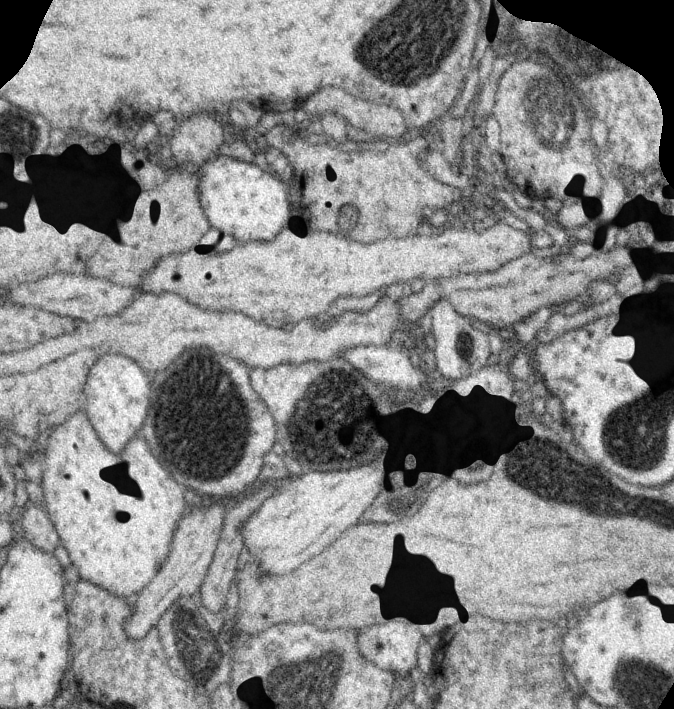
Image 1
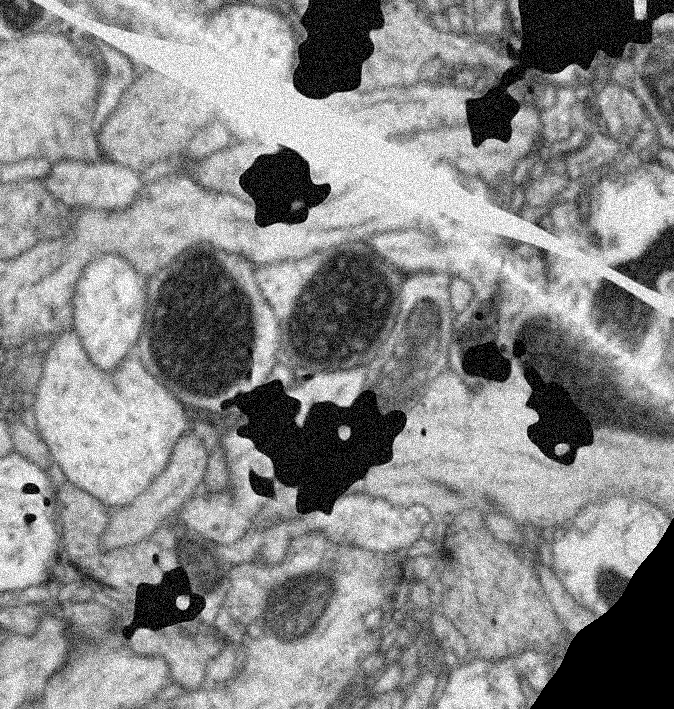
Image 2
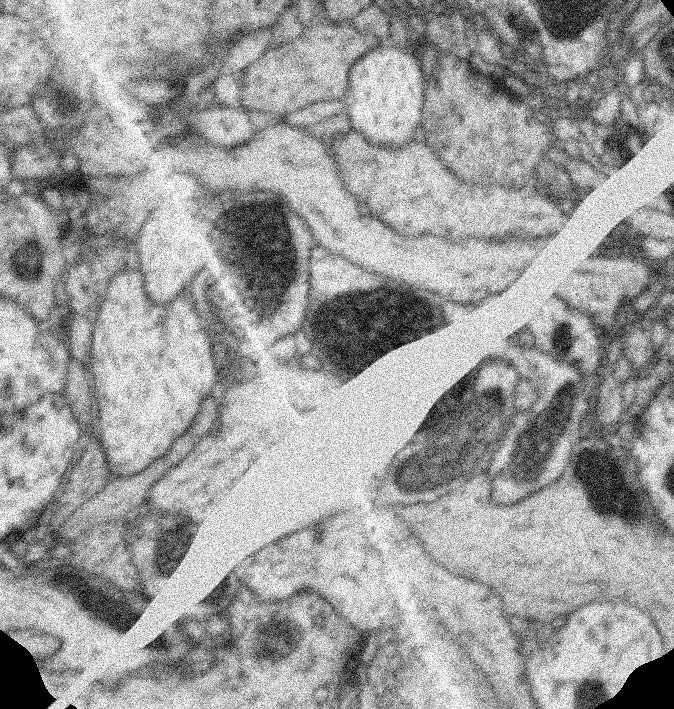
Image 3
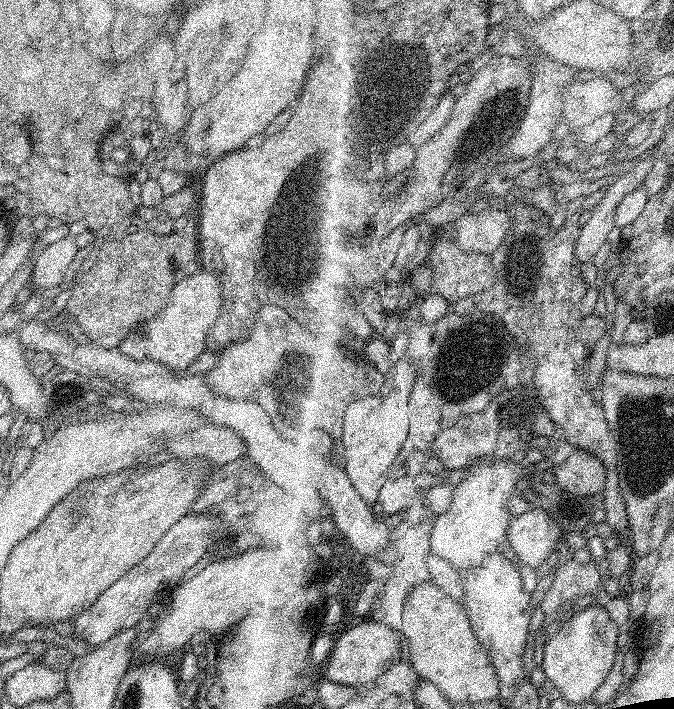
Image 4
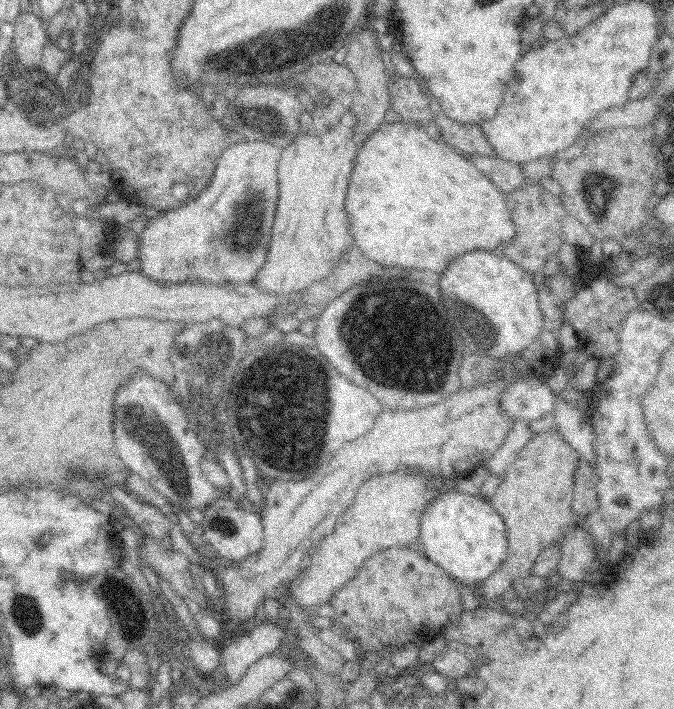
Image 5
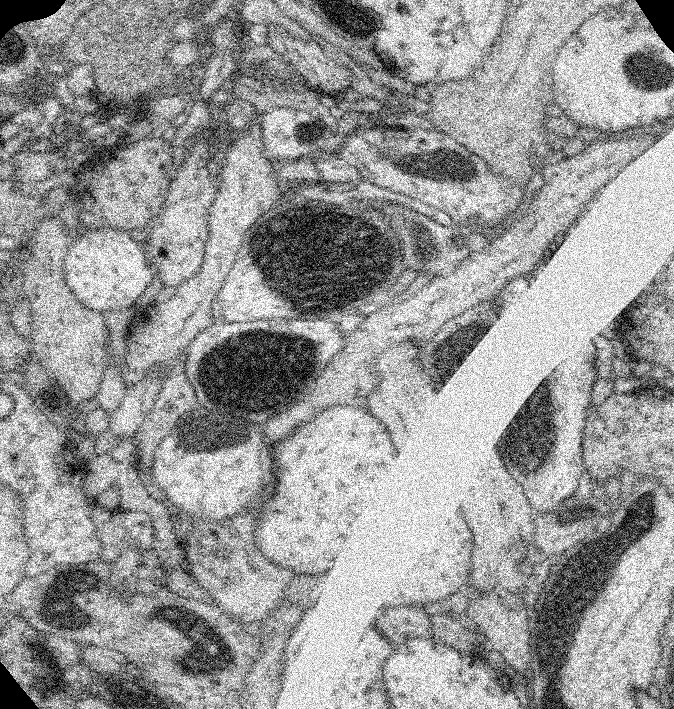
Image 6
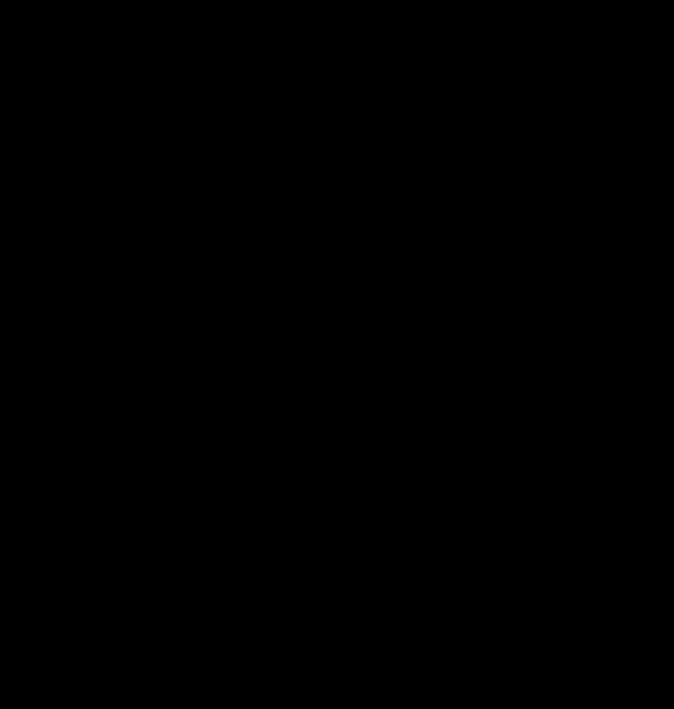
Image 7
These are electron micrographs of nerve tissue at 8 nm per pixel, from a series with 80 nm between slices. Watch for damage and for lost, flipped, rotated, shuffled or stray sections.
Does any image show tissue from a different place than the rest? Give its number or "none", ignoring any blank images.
4

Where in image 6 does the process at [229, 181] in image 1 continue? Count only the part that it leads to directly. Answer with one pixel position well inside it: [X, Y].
[105, 269]

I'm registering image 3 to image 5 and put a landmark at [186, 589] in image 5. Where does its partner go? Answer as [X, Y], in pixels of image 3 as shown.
[637, 322]

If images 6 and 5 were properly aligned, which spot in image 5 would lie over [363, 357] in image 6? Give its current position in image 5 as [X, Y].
[317, 290]

